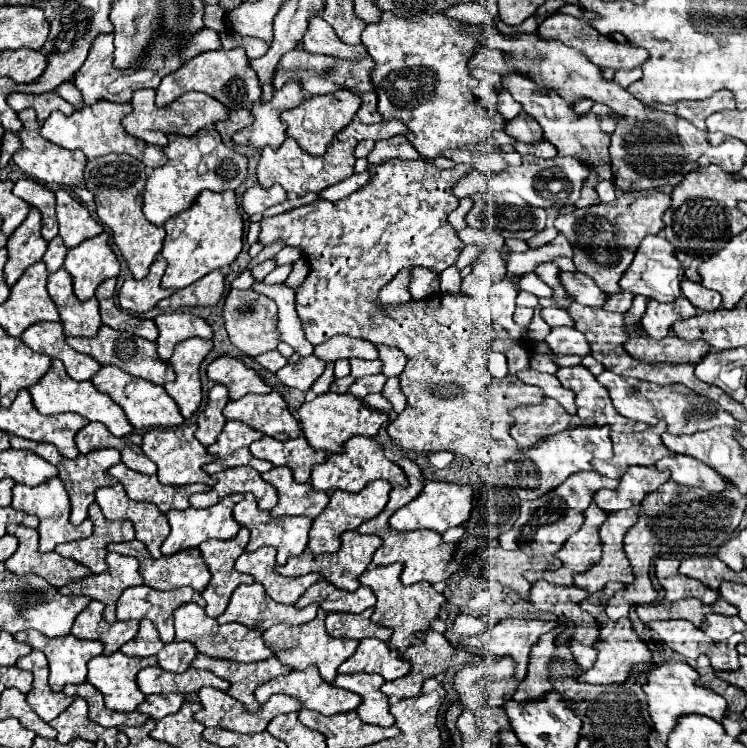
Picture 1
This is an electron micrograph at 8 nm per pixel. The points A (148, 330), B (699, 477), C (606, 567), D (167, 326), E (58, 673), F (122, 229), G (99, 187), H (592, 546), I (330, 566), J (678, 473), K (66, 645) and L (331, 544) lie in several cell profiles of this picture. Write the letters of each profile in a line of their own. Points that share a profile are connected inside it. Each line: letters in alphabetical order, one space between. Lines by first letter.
A
B J
C
D
E K
F G
H
I
L

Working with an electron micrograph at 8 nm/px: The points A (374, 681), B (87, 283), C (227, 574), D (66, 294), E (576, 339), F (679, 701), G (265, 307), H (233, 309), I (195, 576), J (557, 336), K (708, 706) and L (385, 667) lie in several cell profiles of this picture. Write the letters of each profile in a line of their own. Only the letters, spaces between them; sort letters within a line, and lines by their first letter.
A
B
C
D
E J
F K
G H
I
L

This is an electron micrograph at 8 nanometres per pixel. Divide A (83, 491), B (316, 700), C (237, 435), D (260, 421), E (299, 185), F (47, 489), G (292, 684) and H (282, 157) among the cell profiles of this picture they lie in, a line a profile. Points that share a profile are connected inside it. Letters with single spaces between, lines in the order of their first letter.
A
B G
C
D
E H
F

